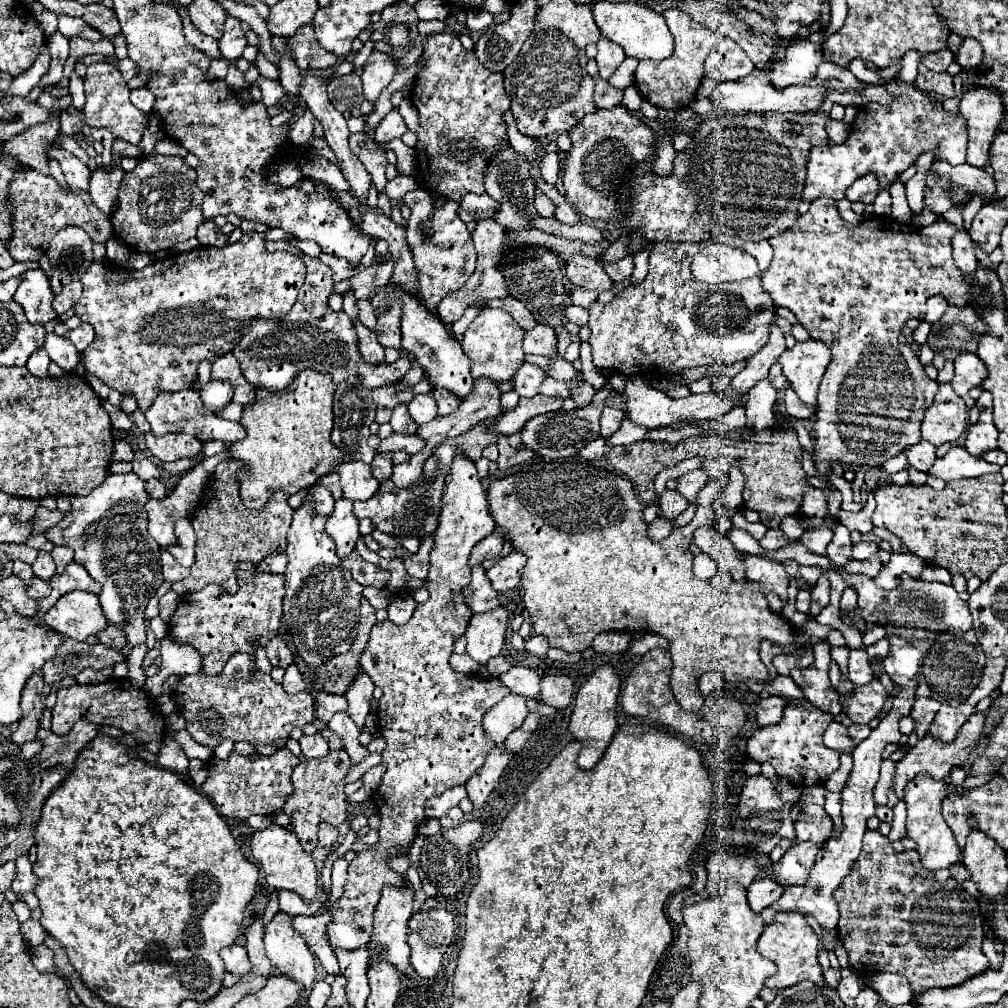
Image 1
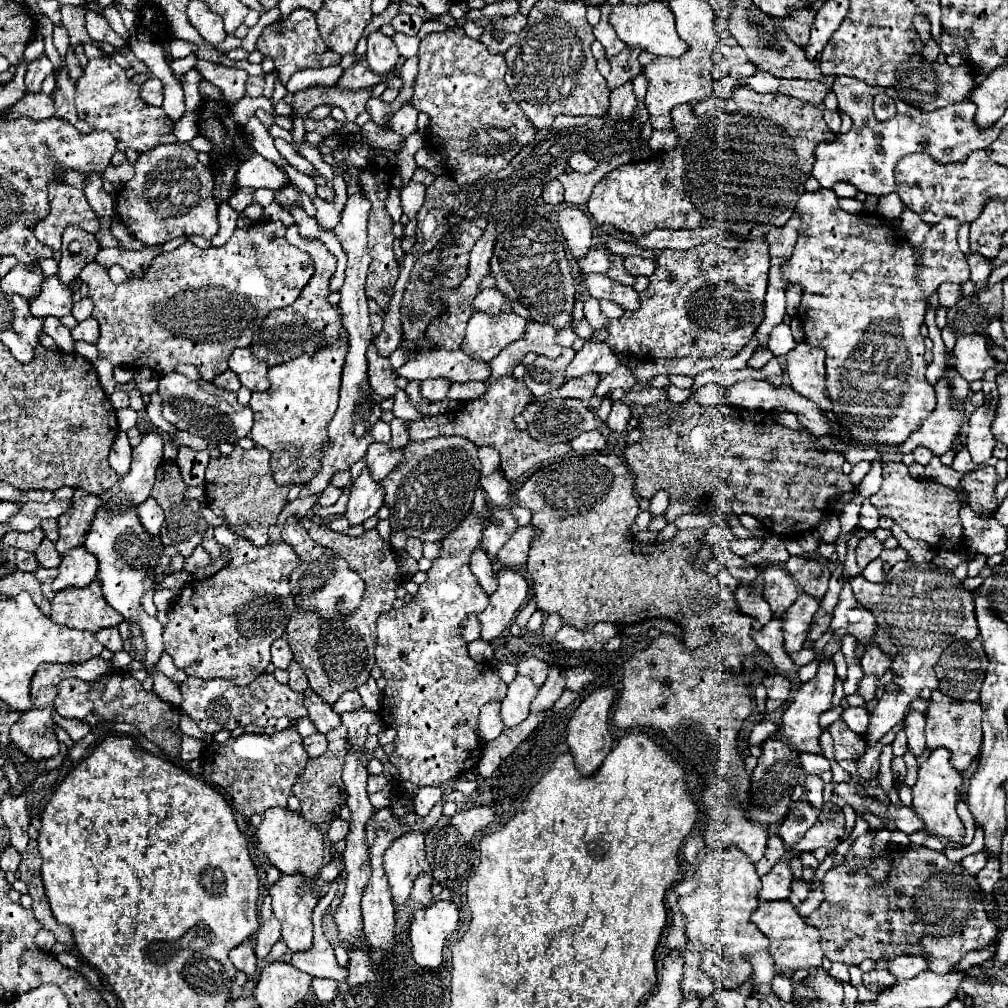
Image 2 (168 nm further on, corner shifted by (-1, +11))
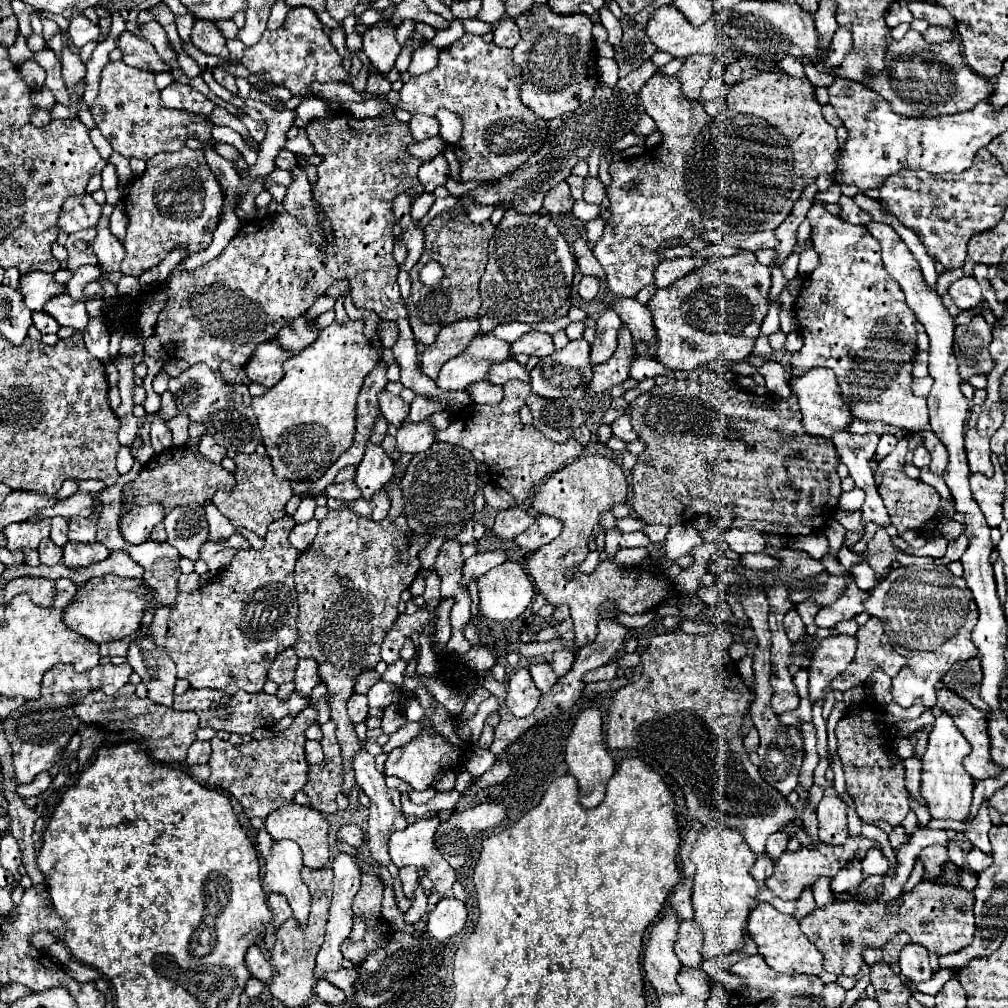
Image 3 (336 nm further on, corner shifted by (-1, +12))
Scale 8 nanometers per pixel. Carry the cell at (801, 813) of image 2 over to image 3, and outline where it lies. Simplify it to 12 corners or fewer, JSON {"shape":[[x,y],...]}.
{"shape":[[774,832],[766,840],[764,854],[778,860],[786,850],[788,832]]}

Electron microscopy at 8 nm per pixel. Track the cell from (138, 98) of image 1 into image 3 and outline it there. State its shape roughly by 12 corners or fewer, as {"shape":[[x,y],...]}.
{"shape":[[174,82],[160,92],[168,108],[210,116],[214,104],[192,86]]}

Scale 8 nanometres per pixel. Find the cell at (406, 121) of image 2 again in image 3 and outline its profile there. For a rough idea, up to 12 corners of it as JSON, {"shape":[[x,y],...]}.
{"shape":[[414,114],[408,128],[416,140],[440,136],[440,124],[426,114]]}

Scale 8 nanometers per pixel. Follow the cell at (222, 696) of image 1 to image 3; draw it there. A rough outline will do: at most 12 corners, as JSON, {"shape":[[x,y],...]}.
{"shape":[[196,690],[174,698],[200,726],[252,734],[308,706],[266,692]]}

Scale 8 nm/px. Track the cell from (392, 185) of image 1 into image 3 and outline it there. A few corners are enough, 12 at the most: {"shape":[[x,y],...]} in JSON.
{"shape":[[442,154],[420,166],[418,178],[426,192],[448,180],[448,160]]}

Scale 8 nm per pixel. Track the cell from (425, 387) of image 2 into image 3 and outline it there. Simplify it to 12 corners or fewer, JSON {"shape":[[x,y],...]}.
{"shape":[[478,336],[442,366],[436,386],[466,390],[510,360],[510,342]]}

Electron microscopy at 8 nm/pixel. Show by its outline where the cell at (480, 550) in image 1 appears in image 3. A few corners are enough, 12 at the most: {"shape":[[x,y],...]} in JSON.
{"shape":[[526,510],[498,512],[494,532],[498,538],[516,538],[532,524]]}

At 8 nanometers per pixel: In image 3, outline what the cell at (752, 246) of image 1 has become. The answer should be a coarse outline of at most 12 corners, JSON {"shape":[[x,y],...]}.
{"shape":[[710,258],[648,304],[656,360],[746,360],[770,268]]}

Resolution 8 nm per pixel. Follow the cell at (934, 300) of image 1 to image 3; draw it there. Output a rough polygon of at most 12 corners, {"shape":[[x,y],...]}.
{"shape":[[960,278],[948,294],[960,310],[982,302],[980,286],[974,278]]}

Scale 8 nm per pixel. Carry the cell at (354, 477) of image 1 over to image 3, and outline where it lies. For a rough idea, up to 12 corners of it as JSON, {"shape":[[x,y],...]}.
{"shape":[[430,420],[404,422],[398,450],[426,452],[436,436]]}

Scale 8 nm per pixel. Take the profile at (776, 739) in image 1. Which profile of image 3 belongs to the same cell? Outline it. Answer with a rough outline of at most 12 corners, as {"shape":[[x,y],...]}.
{"shape":[[828,636],[812,654],[810,700],[854,660],[856,636]]}

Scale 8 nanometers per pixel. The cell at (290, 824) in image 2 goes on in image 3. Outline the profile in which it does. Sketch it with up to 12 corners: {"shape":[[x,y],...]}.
{"shape":[[294,804],[274,810],[266,830],[290,838],[304,866],[328,864],[330,822],[314,808]]}

